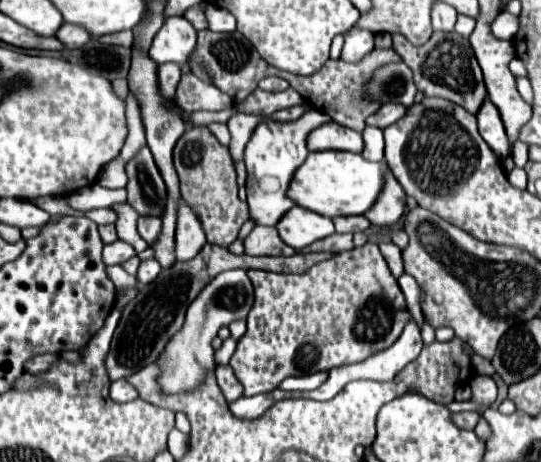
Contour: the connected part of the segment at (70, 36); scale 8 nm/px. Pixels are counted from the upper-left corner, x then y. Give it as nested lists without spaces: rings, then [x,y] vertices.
[[[63,23],[61,29],[57,29],[55,37],[57,37],[67,49],[79,49],[79,47],[83,47],[83,43],[87,43],[87,41],[91,39],[91,35],[89,35],[83,27],[69,25],[69,23]]]

